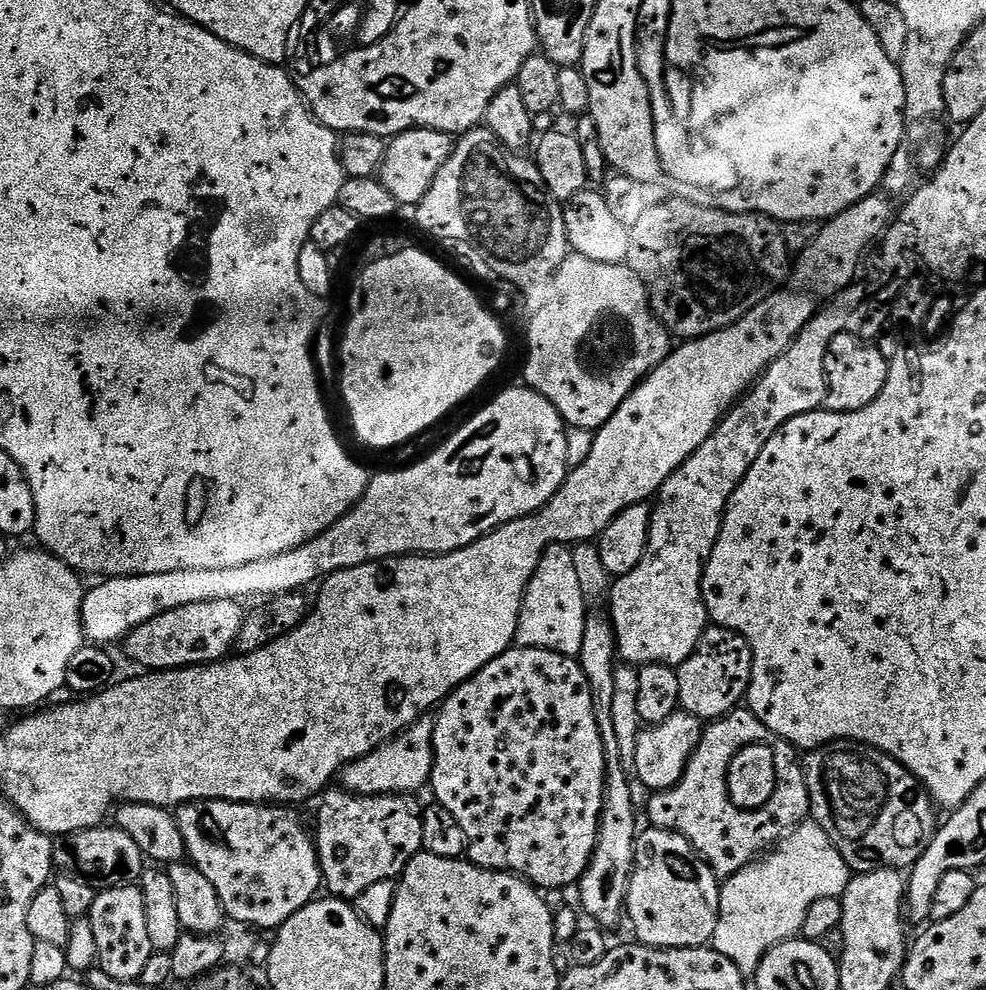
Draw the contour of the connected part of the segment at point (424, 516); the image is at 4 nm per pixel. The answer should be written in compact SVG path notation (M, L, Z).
M496 392L492 398L496 402L496 407L490 408L486 403L483 405L488 409L486 412L480 408L475 414L469 415L470 423L468 428L463 428L459 436L444 448L439 455L432 457L428 463L421 464L419 468L409 469L407 466L400 466L397 472L380 472L371 477L368 481L368 488L364 492L364 497L347 512L338 522L334 522L334 526L330 526L322 534L318 534L312 540L307 540L304 544L299 544L296 548L286 550L282 554L274 554L274 558L258 558L258 562L246 562L246 566L230 566L230 570L170 570L166 574L146 574L145 576L114 576L111 578L101 579L96 582L96 585L89 587L84 594L82 602L82 610L80 617L84 623L84 635L93 645L96 646L112 646L108 644L116 644L128 637L132 631L142 626L146 622L150 622L154 618L158 618L160 614L166 614L170 610L178 610L182 606L194 606L198 602L222 602L223 600L239 600L241 602L249 602L255 596L268 596L267 598L275 598L277 596L285 596L291 592L299 592L308 590L308 587L317 580L323 581L325 578L334 575L336 572L341 572L347 568L354 566L362 566L363 564L371 564L382 560L388 560L391 556L414 556L423 554L426 556L443 556L445 552L453 552L459 548L470 546L478 538L482 538L486 533L492 532L496 528L500 528L503 524L514 522L523 516L530 516L539 513L540 509L545 504L550 502L550 498L554 498L554 494L560 487L564 485L564 479L567 478L570 471L566 462L566 434L568 428L564 423L564 419L558 414L558 410L554 405L537 392L510 392L506 396Z

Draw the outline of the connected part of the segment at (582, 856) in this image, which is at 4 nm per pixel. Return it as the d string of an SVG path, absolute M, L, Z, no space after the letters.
M513 646L491 660L479 674L471 676L464 684L459 684L447 700L439 705L434 719L434 762L430 792L436 795L433 796L435 803L446 806L446 810L454 814L458 826L462 826L462 834L466 834L468 839L467 859L479 868L523 876L528 883L535 884L540 890L564 888L567 884L575 885L588 868L596 849L596 839L600 833L600 815L604 809L604 778L608 774L604 743L598 734L598 722L594 718L594 706L590 698L590 682L586 682L586 674L582 674L579 659L545 648Z

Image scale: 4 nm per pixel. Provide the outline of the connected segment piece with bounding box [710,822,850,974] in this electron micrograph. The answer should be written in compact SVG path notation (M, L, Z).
M815 822L802 823L763 858L753 860L721 883L718 926L711 947L730 958L740 972L755 974L768 951L800 936L806 910L818 898L843 897L849 879L848 863L838 854L826 830Z

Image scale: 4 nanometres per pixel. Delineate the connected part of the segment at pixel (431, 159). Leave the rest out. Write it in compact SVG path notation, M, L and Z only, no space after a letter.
M411 128L391 137L384 149L384 161L380 163L380 184L386 186L390 194L394 194L397 205L420 204L430 190L438 170L442 170L442 166L450 158L453 143L453 137L449 133L439 132L433 128Z

